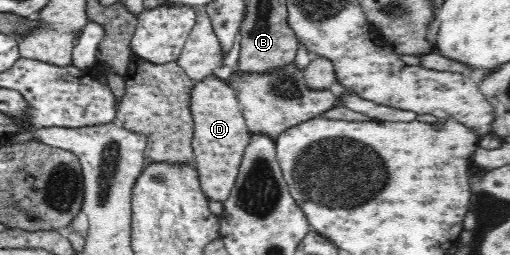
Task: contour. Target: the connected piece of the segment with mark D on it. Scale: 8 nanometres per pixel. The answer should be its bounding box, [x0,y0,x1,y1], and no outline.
[190,75,252,201]

